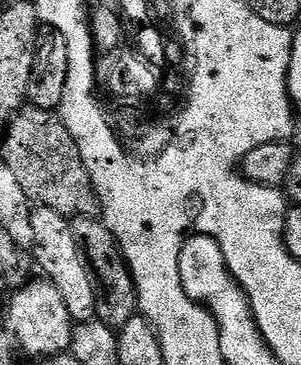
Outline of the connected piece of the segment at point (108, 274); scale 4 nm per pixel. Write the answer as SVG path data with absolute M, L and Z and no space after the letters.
M99 217L91 218L74 218L71 219L74 240L78 240L78 248L86 260L86 264L92 273L92 279L96 285L96 317L99 321L105 322L106 325L113 328L121 328L128 320L138 314L140 305L140 296L136 292L136 282L132 279L132 273L128 267L128 261L124 259L124 254L120 250L116 238L110 232L110 228L104 225Z

